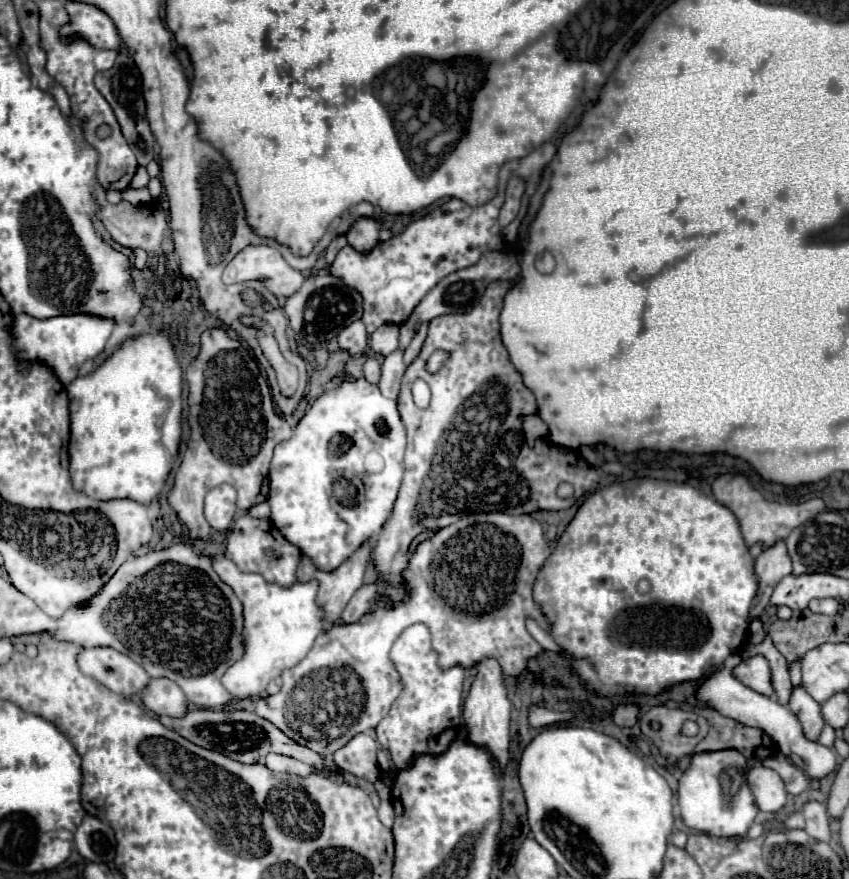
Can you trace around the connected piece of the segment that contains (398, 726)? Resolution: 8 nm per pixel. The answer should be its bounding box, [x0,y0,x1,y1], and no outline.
[377,624,463,770]

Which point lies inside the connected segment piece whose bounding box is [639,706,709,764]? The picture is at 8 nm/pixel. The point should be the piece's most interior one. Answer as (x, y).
(671, 744)

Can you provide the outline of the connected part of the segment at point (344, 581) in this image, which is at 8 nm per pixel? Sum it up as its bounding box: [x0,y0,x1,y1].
[297,542,371,626]

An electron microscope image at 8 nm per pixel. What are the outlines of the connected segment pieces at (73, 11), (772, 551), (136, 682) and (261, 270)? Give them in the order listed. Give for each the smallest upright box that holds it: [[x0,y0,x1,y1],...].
[[61,2,121,50],[749,542,791,620],[79,648,149,698],[223,246,303,296]]

